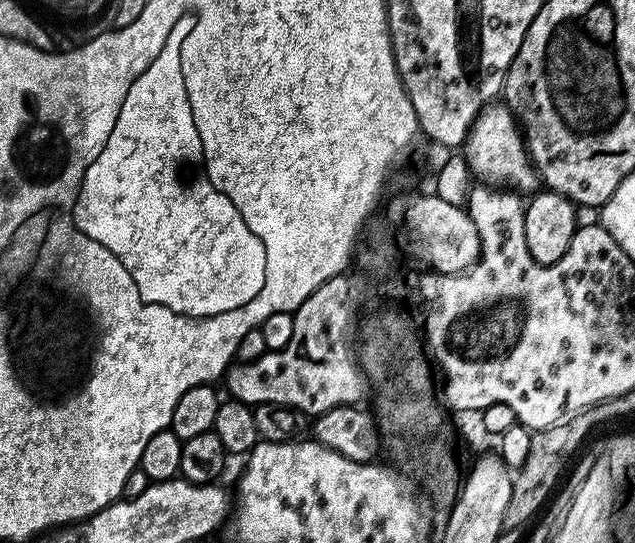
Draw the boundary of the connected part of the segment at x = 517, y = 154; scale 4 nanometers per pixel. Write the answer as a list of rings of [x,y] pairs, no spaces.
[[[490,104],[481,109],[469,129],[463,153],[472,177],[482,183],[500,184],[517,192],[533,192],[538,189],[537,170],[533,167],[533,161],[529,159],[529,152],[525,148],[523,131],[517,125],[512,110],[504,104]]]

